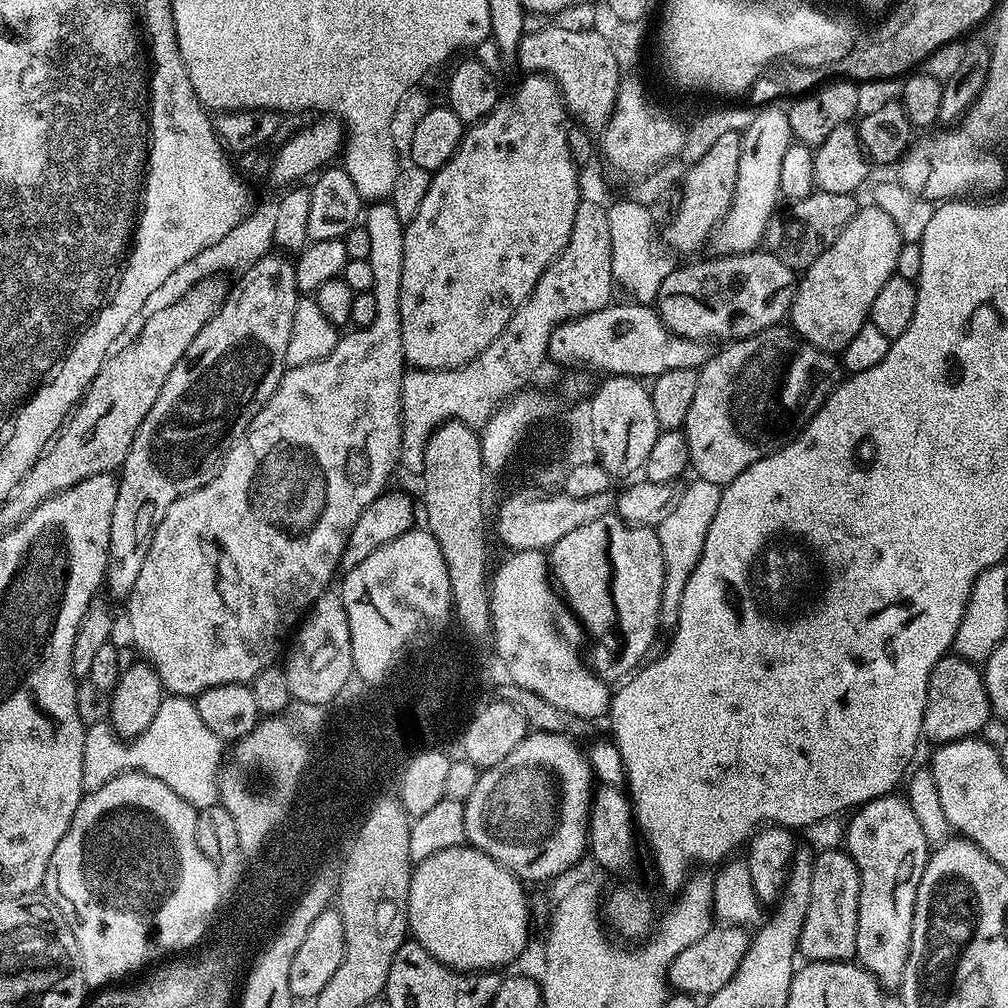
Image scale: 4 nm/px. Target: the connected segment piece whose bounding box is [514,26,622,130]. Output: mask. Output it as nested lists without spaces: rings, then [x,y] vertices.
[[[547,26],[534,34],[524,34],[514,57],[528,74],[551,76],[560,88],[564,106],[589,130],[603,129],[616,105],[622,79],[617,59],[605,38],[594,31],[581,32]]]

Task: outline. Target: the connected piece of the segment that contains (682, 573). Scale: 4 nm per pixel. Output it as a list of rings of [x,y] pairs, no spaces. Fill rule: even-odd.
[[[699,478],[693,481],[689,488],[685,487],[681,491],[678,506],[674,506],[674,511],[656,527],[664,563],[659,627],[665,630],[675,628],[678,622],[682,590],[686,590],[686,582],[690,582],[690,574],[694,574],[694,566],[698,564],[698,558],[702,556],[702,546],[706,544],[706,533],[710,530],[710,522],[714,522],[714,514],[718,510],[722,491],[721,485],[714,482],[706,482]]]

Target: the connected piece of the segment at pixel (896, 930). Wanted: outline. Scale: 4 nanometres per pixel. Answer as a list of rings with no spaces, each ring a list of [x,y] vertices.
[[[889,794],[875,796],[851,813],[852,821],[848,824],[848,845],[846,851],[858,872],[860,893],[858,894],[858,936],[856,955],[861,968],[872,973],[885,989],[899,989],[900,975],[904,973],[906,958],[910,950],[910,934],[914,916],[914,898],[924,863],[928,860],[930,841],[922,834],[910,802],[903,796]]]

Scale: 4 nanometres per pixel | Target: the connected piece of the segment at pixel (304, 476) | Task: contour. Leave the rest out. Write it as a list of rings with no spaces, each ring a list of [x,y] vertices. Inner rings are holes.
[[[372,202],[367,205],[366,211],[362,216],[362,227],[366,230],[366,234],[370,234],[370,254],[368,261],[370,262],[370,271],[374,274],[374,286],[371,292],[374,294],[374,302],[378,306],[378,314],[374,314],[374,322],[370,322],[370,326],[365,328],[353,327],[352,332],[348,332],[337,339],[334,350],[330,350],[330,354],[326,354],[326,358],[315,360],[309,364],[303,364],[297,368],[288,368],[284,376],[280,379],[280,385],[276,388],[275,394],[268,399],[268,403],[254,417],[252,424],[248,427],[248,431],[244,433],[244,437],[228,452],[228,456],[224,459],[224,465],[218,470],[218,474],[214,478],[210,478],[210,482],[206,482],[206,486],[202,486],[198,490],[194,490],[185,496],[179,496],[177,500],[170,506],[170,510],[166,510],[166,514],[162,518],[162,522],[156,527],[154,538],[150,542],[150,550],[146,554],[146,562],[142,562],[142,571],[138,574],[138,582],[134,582],[134,586],[130,590],[130,594],[126,597],[128,604],[128,628],[132,631],[131,643],[134,645],[135,651],[152,667],[158,674],[158,678],[162,682],[165,693],[173,696],[187,696],[195,698],[200,693],[210,690],[214,686],[222,686],[223,684],[248,684],[252,681],[259,672],[273,667],[276,655],[285,647],[286,641],[289,639],[290,633],[297,627],[298,621],[308,612],[318,597],[327,591],[332,584],[332,575],[338,572],[340,568],[340,559],[342,558],[342,550],[346,550],[346,542],[350,538],[350,534],[354,530],[354,526],[358,522],[358,518],[362,518],[362,514],[366,510],[366,506],[370,506],[370,502],[374,502],[374,498],[378,498],[381,492],[389,487],[388,479],[392,476],[392,471],[397,471],[398,461],[400,458],[400,443],[402,442],[402,422],[400,421],[400,387],[404,381],[406,371],[406,361],[404,351],[402,350],[402,320],[400,318],[400,290],[402,288],[402,262],[404,261],[404,230],[406,225],[398,220],[397,211],[389,202]]]

